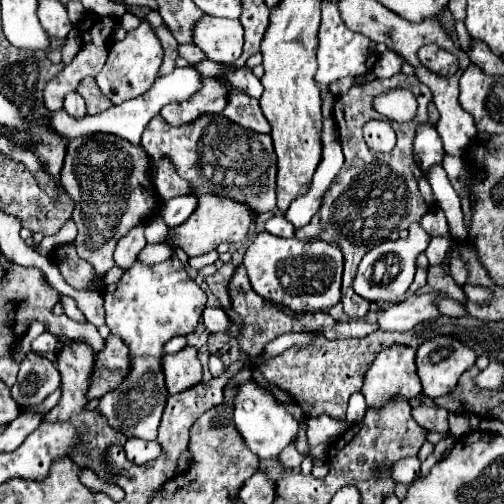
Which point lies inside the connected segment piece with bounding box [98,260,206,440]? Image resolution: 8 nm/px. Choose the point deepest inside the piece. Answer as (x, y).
(149, 304)

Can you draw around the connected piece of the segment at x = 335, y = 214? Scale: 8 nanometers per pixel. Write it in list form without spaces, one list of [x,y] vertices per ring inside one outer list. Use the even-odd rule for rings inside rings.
[[[396,74],[386,80],[374,80],[364,86],[352,86],[346,94],[336,98],[334,106],[334,120],[340,134],[340,144],[344,150],[344,166],[338,172],[336,180],[330,184],[328,192],[324,194],[322,208],[316,212],[316,216],[306,224],[304,228],[296,230],[296,238],[302,242],[310,240],[326,240],[330,244],[336,244],[344,254],[344,276],[342,276],[342,304],[344,314],[348,318],[364,318],[370,302],[358,296],[352,288],[354,276],[358,272],[358,264],[364,258],[364,254],[374,248],[376,244],[384,240],[396,240],[398,232],[402,228],[408,228],[412,222],[422,220],[430,208],[434,208],[434,194],[426,180],[426,176],[412,164],[412,136],[416,132],[416,124],[431,124],[426,109],[432,101],[430,88],[422,84],[416,76]],[[392,88],[406,88],[418,98],[418,116],[410,122],[394,122],[392,128],[398,136],[398,142],[392,152],[382,154],[368,148],[362,136],[362,126],[378,118],[378,112],[372,106],[372,100],[378,94],[384,94]]]

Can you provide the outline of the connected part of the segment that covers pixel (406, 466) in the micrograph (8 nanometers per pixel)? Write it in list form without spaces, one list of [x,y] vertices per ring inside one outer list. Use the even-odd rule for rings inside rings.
[[[416,456],[412,458],[404,458],[404,460],[398,460],[392,464],[392,470],[390,470],[390,476],[394,482],[400,482],[400,484],[412,484],[416,474],[420,470],[420,462]]]

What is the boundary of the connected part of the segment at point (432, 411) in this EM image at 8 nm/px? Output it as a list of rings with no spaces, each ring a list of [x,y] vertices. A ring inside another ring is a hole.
[[[414,406],[412,408],[414,420],[428,430],[436,430],[440,434],[448,432],[448,410],[438,406]]]

